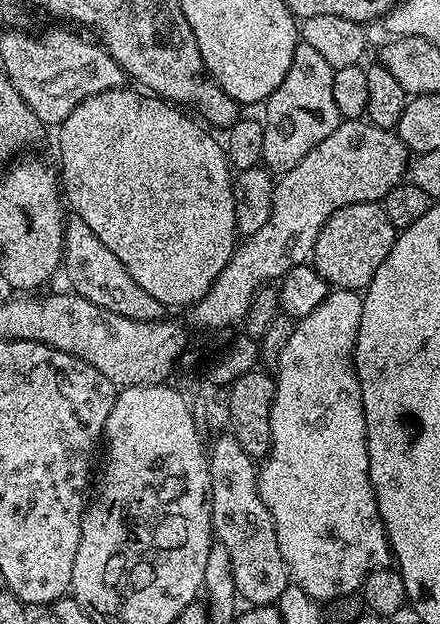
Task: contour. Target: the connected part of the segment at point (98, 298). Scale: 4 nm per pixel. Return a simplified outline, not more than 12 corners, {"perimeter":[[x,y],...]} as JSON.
{"perimeter":[[75,215],[65,218],[68,288],[95,307],[159,321],[166,306]]}

